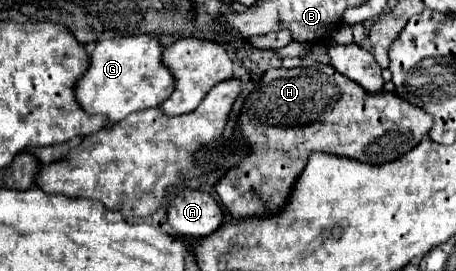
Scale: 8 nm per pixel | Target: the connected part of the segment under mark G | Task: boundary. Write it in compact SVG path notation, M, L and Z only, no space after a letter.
M133 35L97 41L89 53L89 67L75 85L75 97L85 113L107 117L109 123L121 121L129 113L159 107L175 85L171 73L161 63L163 47L155 35Z

